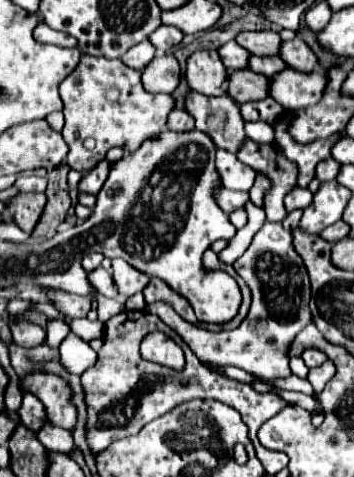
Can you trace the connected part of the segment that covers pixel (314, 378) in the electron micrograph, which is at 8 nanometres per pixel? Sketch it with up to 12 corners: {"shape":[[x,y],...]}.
{"shape":[[332,360],[310,370],[308,382],[314,394],[320,394],[334,376]]}

